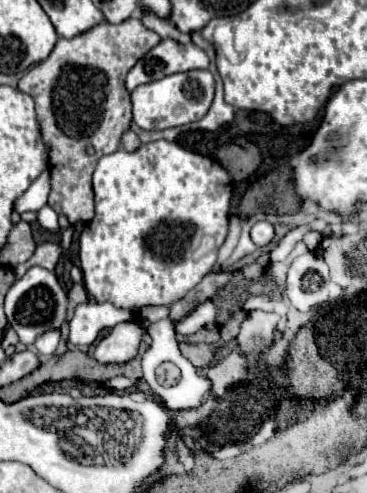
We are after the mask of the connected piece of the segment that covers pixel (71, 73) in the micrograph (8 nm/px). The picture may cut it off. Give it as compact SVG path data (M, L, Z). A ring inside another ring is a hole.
M129 17L119 25L113 23L99 23L85 33L73 37L73 39L59 39L51 55L35 65L31 71L27 71L21 79L17 89L23 93L29 93L35 101L37 121L41 125L43 143L49 149L49 207L57 213L65 215L69 223L77 221L91 221L93 219L93 187L91 187L91 173L99 161L101 155L113 153L119 147L123 131L131 125L131 99L129 93L125 93L125 73L149 51L159 43L159 35L151 29L147 29L141 19ZM93 145L95 155L87 155L85 147Z

